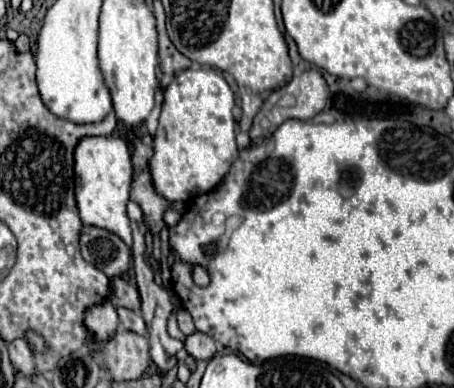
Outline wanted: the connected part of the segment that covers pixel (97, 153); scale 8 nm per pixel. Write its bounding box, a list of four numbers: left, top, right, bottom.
[74,137,132,247]

